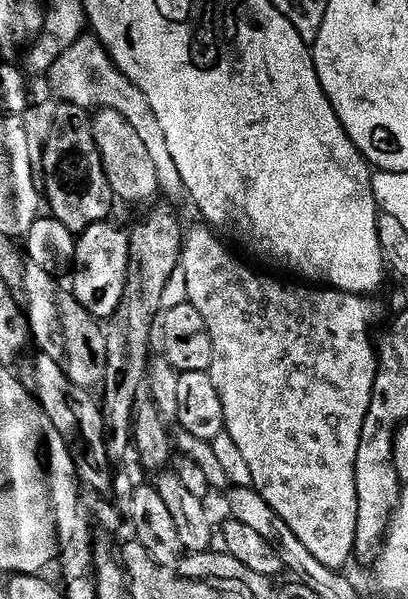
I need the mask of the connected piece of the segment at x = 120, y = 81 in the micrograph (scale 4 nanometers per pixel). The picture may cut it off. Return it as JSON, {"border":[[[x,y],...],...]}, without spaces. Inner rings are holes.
{"border":[[[83,33],[78,39],[74,39],[74,43],[70,43],[70,47],[66,47],[66,51],[62,51],[62,55],[58,55],[46,70],[48,70],[48,85],[52,88],[53,95],[60,97],[56,99],[61,102],[87,109],[103,108],[118,111],[134,127],[134,131],[145,144],[146,151],[153,160],[154,175],[158,175],[159,190],[165,193],[163,196],[172,203],[185,200],[182,175],[178,175],[178,167],[174,167],[174,159],[170,157],[162,127],[159,126],[150,103],[147,102],[142,91],[134,87],[109,58],[95,34]]]}

